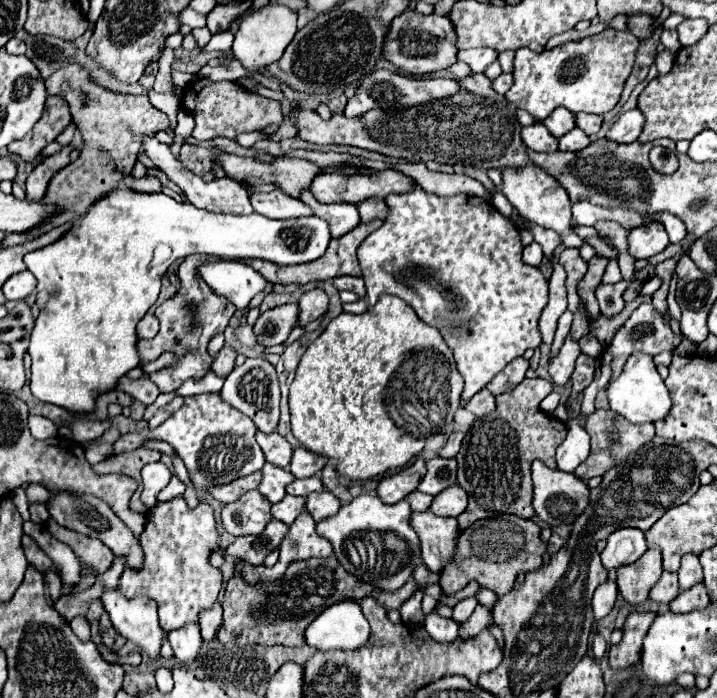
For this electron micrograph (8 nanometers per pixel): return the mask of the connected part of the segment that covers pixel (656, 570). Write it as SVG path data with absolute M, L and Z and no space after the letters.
M656 546L648 548L636 562L618 568L618 590L628 604L640 604L648 598L652 586L662 574L662 554Z

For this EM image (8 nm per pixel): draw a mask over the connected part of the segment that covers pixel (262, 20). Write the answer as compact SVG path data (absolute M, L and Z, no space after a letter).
M264 6L252 14L248 14L236 36L234 36L234 44L232 44L232 52L234 58L250 72L250 74L262 74L266 70L266 66L278 62L286 50L286 46L292 42L296 34L296 12L288 10L286 6Z

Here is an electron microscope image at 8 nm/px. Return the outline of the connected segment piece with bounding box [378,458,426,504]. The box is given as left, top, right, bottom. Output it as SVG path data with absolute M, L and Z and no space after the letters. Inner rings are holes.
M418 458L414 464L406 466L402 472L384 478L378 484L378 498L384 504L400 502L402 498L406 498L410 492L418 488L418 482L424 478L424 472L426 472L426 462Z

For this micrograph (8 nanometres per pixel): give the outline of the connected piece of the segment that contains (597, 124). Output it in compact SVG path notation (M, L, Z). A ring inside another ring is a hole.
M576 114L576 124L578 128L582 128L588 136L596 134L600 128L602 128L602 116L596 116L596 114Z

